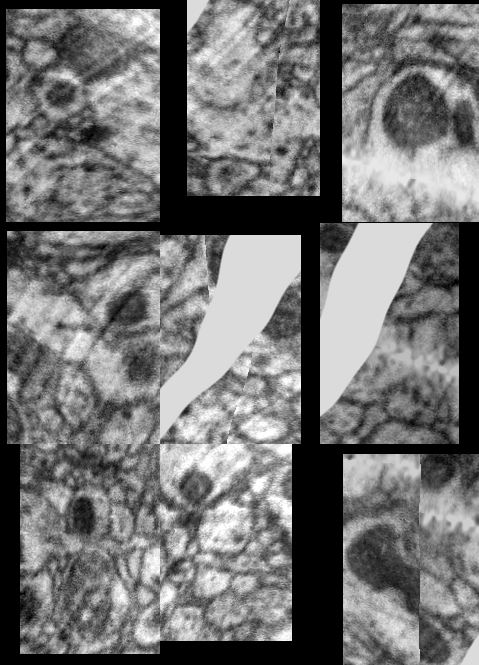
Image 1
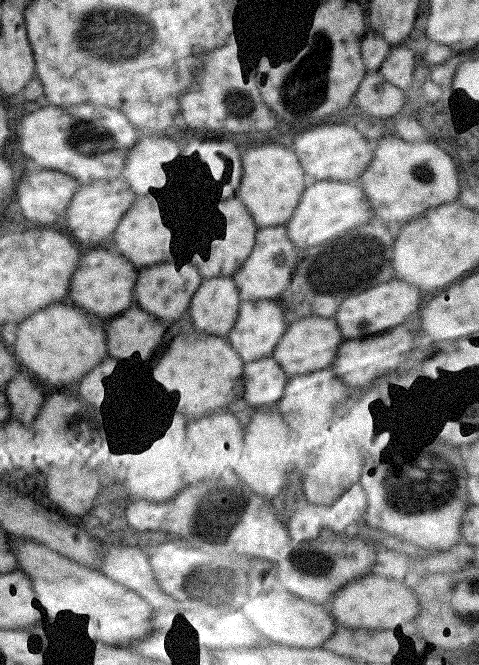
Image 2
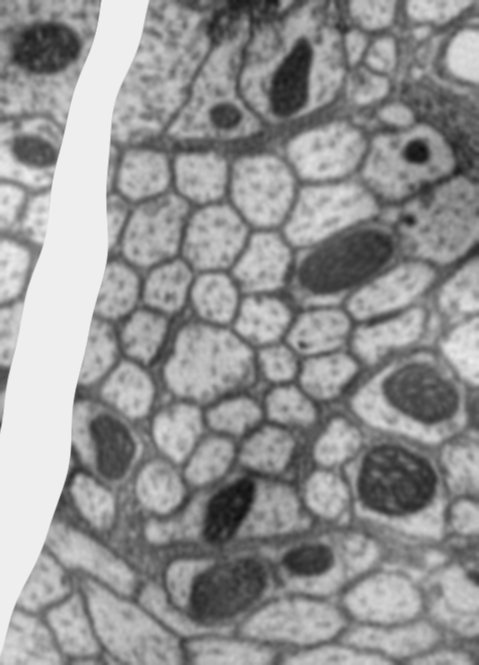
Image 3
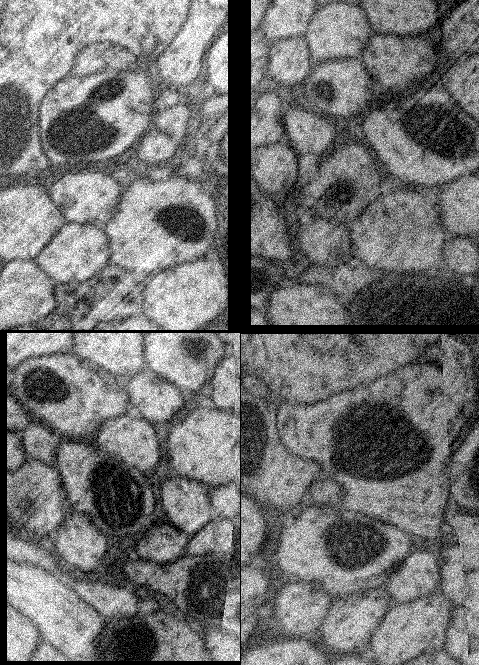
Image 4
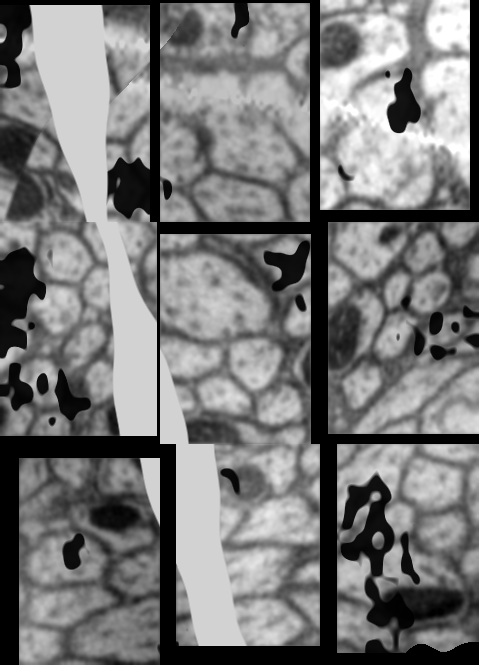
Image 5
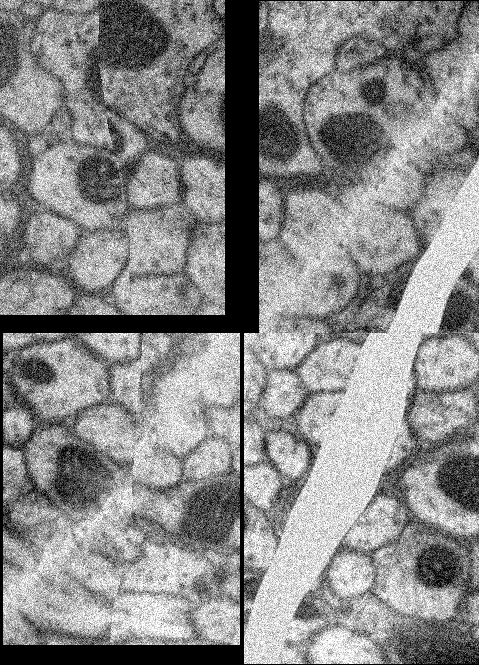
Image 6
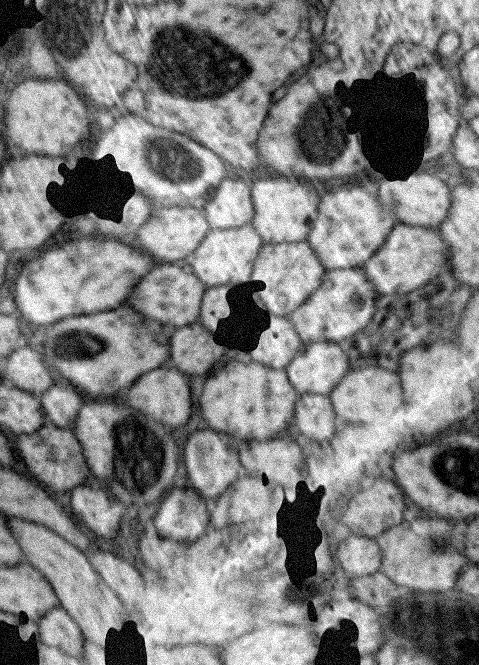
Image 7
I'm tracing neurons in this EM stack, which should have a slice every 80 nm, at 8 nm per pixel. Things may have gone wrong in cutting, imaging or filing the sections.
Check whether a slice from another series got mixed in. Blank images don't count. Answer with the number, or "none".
1

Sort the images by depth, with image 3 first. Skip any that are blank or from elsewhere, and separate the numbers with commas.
3, 2, 5, 6, 7, 4

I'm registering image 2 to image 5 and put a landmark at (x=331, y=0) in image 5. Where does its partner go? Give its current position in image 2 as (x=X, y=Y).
(x=84, y=91)

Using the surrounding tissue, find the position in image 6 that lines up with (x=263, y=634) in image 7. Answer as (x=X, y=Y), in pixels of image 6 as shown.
(x=212, y=605)

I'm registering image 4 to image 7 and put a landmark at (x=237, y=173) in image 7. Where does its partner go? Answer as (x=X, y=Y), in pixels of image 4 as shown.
(x=424, y=544)

